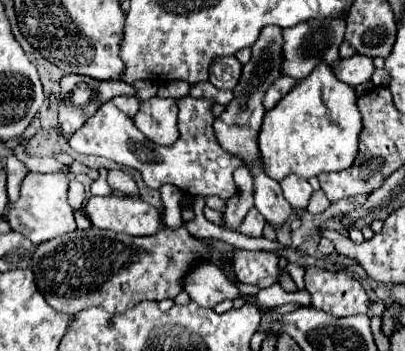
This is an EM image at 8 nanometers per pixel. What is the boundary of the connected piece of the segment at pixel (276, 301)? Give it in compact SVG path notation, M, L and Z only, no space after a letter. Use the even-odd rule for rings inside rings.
M275 284L275 286L263 288L255 298L257 298L259 304L273 308L273 306L281 306L281 304L287 304L287 302L299 302L299 290L289 294L279 284Z

